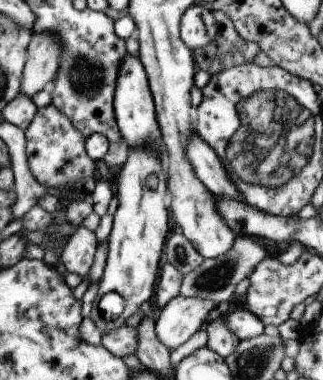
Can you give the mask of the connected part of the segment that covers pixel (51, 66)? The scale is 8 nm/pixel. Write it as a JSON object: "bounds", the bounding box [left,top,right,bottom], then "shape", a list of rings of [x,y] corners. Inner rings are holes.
{"bounds":[20,31,63,98],"shape":[[[47,31],[31,35],[31,43],[27,45],[27,61],[24,65],[20,91],[32,98],[35,93],[53,81],[59,69],[63,45],[57,35]]]}

